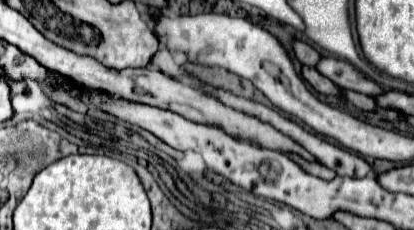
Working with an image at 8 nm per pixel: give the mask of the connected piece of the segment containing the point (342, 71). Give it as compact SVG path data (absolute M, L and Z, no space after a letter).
M321 57L317 63L317 71L321 71L321 75L331 79L337 87L359 91L359 93L365 93L369 97L383 93L383 89L375 81L365 77L361 71L357 71L351 63L343 61L343 59Z

